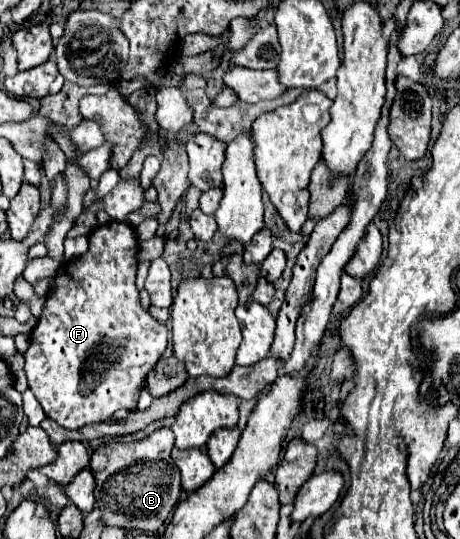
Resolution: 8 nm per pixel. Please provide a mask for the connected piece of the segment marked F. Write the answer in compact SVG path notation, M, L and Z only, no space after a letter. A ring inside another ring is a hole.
M112 221L94 229L88 241L88 251L66 261L54 275L54 287L46 297L42 317L30 333L30 347L24 353L30 391L40 401L44 413L66 429L104 423L118 409L132 411L140 391L146 387L146 375L158 365L168 345L168 327L156 321L150 309L140 303L136 287L140 243L134 227Z

